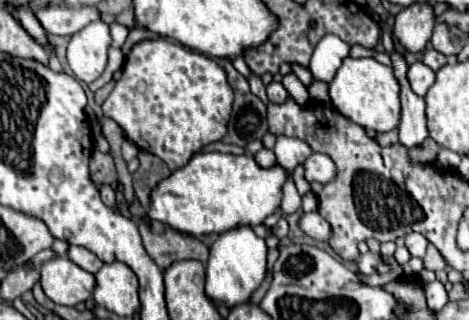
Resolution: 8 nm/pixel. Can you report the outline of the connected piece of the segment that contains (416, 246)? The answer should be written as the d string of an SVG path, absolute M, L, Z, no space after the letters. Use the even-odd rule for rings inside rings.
M411 232L405 236L405 246L407 250L411 252L411 256L417 256L417 258L423 258L425 256L425 250L427 250L427 238L423 234L417 234L417 232Z

